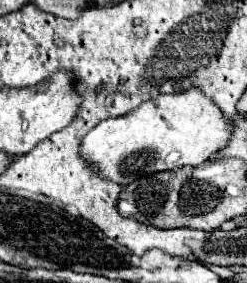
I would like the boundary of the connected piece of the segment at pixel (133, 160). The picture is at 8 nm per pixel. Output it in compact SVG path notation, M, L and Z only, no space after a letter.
M189 88L177 94L159 94L127 116L99 122L83 136L79 154L97 176L127 186L141 176L203 164L227 146L229 134L231 128L225 124L221 110L199 88Z

